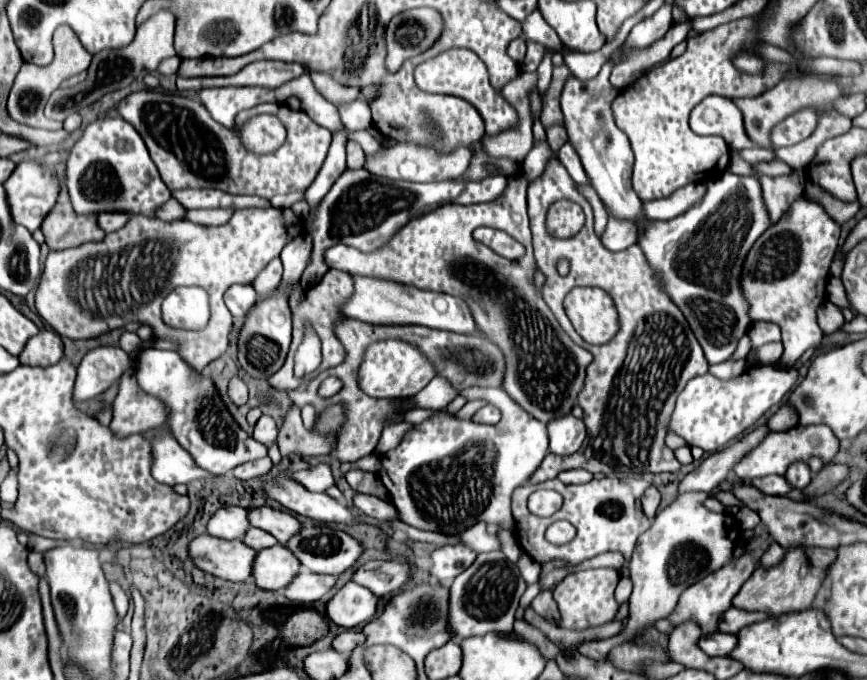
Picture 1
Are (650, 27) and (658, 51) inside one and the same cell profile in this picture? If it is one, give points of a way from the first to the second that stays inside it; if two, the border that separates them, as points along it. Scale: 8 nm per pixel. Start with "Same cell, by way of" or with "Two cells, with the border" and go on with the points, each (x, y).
Two cells, with the border (625, 44), (629, 48), (646, 48), (653, 44), (653, 42), (659, 41), (659, 38), (662, 38), (674, 23)

